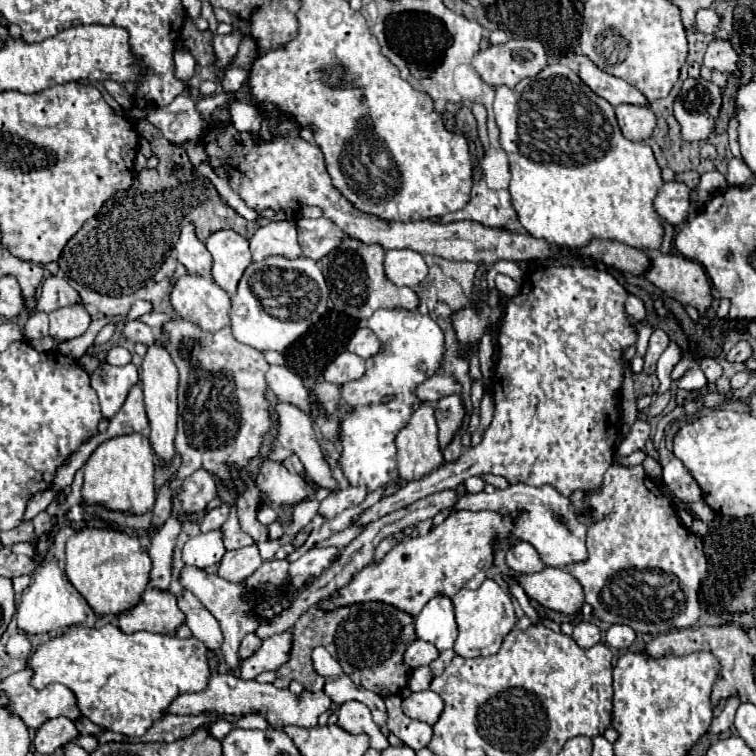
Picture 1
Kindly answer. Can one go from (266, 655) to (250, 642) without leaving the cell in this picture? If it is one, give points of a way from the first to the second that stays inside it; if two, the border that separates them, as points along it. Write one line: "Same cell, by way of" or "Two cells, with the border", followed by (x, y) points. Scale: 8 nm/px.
Two cells, with the border (241, 662), (244, 659), (251, 657), (260, 648), (262, 640)

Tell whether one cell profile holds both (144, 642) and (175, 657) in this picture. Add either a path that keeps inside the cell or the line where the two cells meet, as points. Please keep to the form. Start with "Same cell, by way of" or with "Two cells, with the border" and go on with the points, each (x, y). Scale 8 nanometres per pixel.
Same cell, by way of (162, 652)

